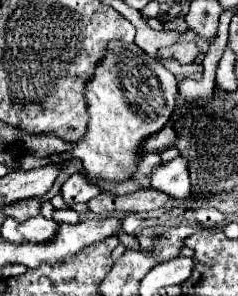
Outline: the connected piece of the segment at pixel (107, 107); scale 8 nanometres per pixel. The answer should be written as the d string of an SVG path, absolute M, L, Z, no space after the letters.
M115 39L107 43L105 57L97 63L93 77L85 81L85 99L89 113L85 135L65 153L55 153L45 159L32 154L20 156L18 169L45 166L59 159L79 159L91 177L89 183L93 185L101 181L127 181L135 171L135 161L139 161L139 143L143 137L157 133L175 109L177 79L135 43Z

